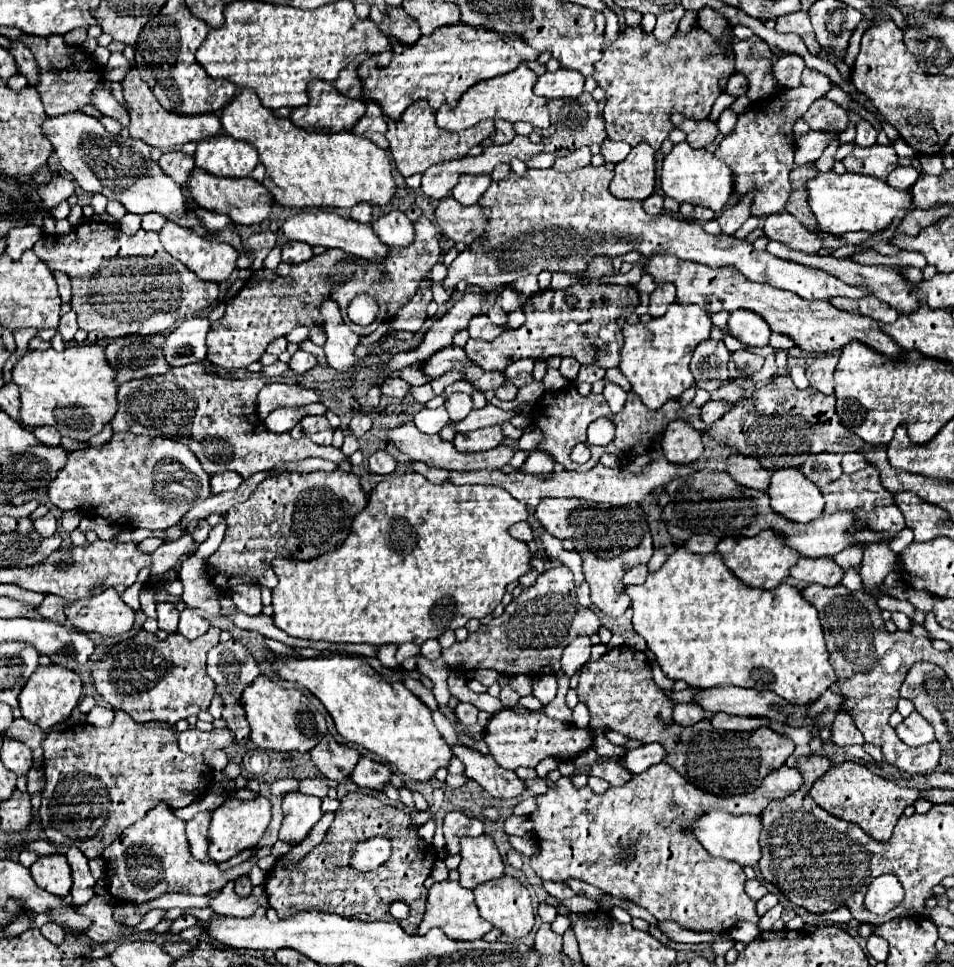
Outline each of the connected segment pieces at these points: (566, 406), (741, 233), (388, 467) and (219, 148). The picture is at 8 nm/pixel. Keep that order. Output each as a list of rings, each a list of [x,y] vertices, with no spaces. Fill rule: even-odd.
[[[569,385],[561,391],[547,391],[545,397],[541,397],[531,411],[531,421],[545,433],[543,443],[539,445],[539,449],[545,449],[547,453],[551,453],[557,463],[561,463],[565,469],[575,469],[575,471],[587,471],[591,469],[603,453],[609,453],[609,445],[607,447],[593,447],[591,449],[591,459],[583,465],[575,463],[571,459],[571,451],[579,441],[587,441],[587,427],[591,421],[595,421],[597,417],[603,415],[603,411],[607,409],[607,401],[603,399],[603,395],[589,395],[589,397],[581,397],[579,393],[575,393],[575,387]]]
[[[749,217],[737,231],[735,231],[735,237],[739,237],[739,239],[745,239],[751,231],[755,231],[759,225],[761,225],[761,219],[763,217]]]
[[[375,451],[369,457],[369,469],[371,469],[371,473],[389,475],[389,473],[395,471],[395,467],[397,467],[397,461],[387,451]]]
[[[223,133],[203,139],[195,151],[195,165],[219,177],[249,177],[251,171],[257,167],[257,163],[259,163],[259,155],[255,147],[251,147],[251,143],[231,139],[229,135],[223,135]]]

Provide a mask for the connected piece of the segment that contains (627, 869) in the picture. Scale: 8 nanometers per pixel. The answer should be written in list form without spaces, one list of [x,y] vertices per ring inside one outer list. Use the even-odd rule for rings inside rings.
[[[659,763],[649,767],[647,771],[633,775],[623,787],[609,787],[603,795],[595,793],[591,787],[577,789],[569,777],[559,777],[555,787],[549,787],[547,793],[535,795],[537,809],[529,815],[533,821],[533,837],[537,839],[539,853],[531,855],[531,869],[549,881],[563,881],[563,879],[579,879],[589,885],[603,889],[605,893],[629,899],[635,905],[647,909],[657,921],[673,921],[689,931],[715,931],[727,933],[739,921],[749,921],[759,925],[761,917],[755,911],[755,901],[745,893],[745,873],[743,867],[731,863],[727,859],[717,859],[703,851],[703,845],[687,831],[703,811],[723,809],[733,815],[761,815],[763,809],[793,791],[799,789],[803,783],[801,775],[793,767],[779,767],[771,771],[763,785],[747,795],[713,795],[707,793],[693,783],[685,781],[669,763]]]

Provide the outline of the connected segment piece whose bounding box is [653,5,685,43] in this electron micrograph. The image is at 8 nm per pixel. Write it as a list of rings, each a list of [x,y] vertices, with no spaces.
[[[683,5],[675,7],[675,11],[661,13],[661,15],[657,17],[657,25],[655,25],[653,35],[655,35],[661,43],[663,43],[663,41],[667,41],[667,39],[671,39],[671,37],[675,35],[675,31],[677,31],[677,25],[679,25],[679,21],[681,21],[681,17],[683,17],[683,13],[685,13]]]

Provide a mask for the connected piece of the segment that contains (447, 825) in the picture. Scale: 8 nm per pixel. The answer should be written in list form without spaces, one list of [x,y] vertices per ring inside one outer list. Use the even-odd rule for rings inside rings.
[[[449,811],[443,819],[443,835],[445,835],[446,846],[439,852],[439,859],[445,860],[448,855],[459,853],[459,837],[463,837],[463,835],[477,837],[483,831],[485,831],[483,821],[471,819],[461,811]]]

